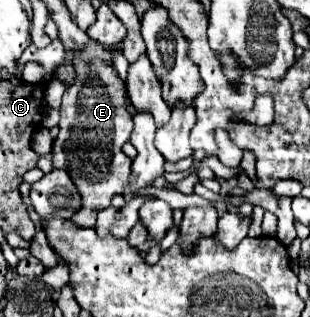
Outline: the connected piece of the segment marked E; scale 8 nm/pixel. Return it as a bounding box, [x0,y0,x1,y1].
[53,63,133,227]

